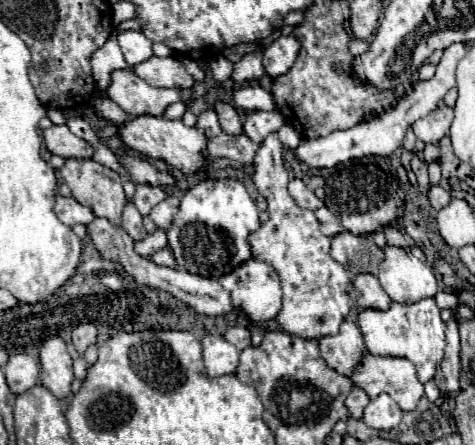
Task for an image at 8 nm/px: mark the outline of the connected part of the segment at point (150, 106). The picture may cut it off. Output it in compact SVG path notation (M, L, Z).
M130 68L112 72L112 84L106 96L132 118L142 114L162 116L170 104L180 100L176 88L154 88L140 80Z

